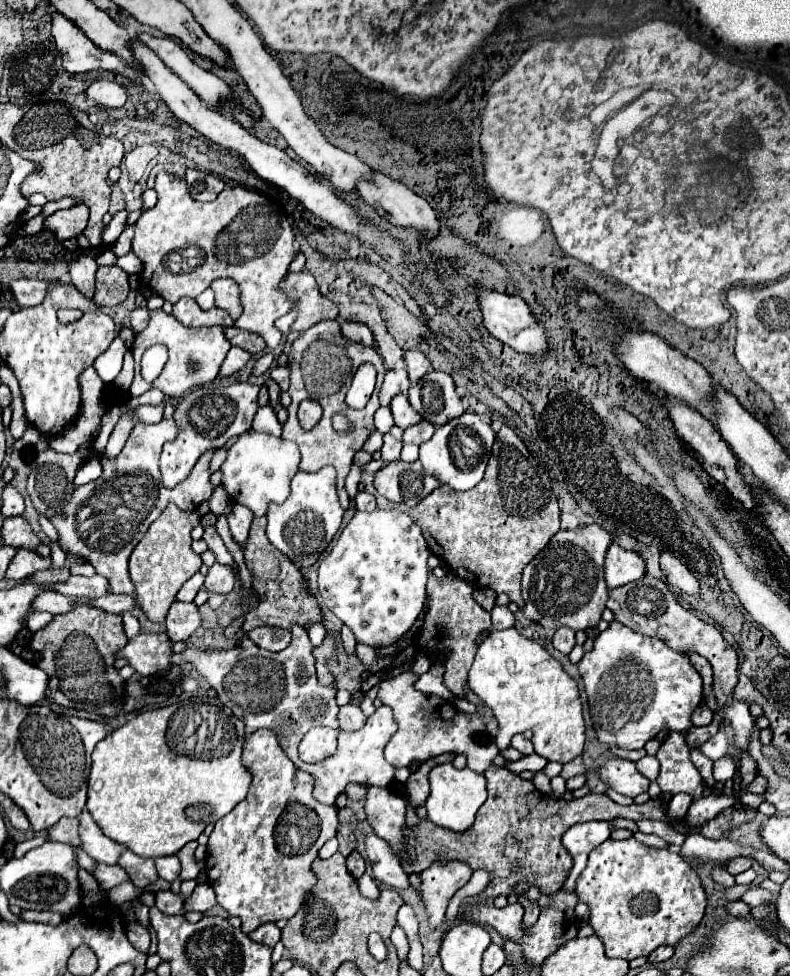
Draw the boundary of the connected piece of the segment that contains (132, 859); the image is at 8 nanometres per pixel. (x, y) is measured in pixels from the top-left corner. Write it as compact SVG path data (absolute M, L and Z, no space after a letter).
M125 850L121 854L119 866L125 868L125 872L129 872L131 882L137 888L145 888L145 886L157 882L157 878L159 878L157 870L155 870L155 862L151 858L141 858L141 856L133 854L131 850Z

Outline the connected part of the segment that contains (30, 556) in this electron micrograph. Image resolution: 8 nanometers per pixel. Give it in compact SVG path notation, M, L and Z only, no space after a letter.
M17 550L17 554L11 558L5 580L21 580L37 570L45 570L51 566L51 558L41 558L37 552L31 550Z

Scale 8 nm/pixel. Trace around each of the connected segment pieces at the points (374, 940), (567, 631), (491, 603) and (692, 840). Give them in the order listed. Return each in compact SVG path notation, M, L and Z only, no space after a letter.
M371 934L369 938L367 938L367 942L369 942L369 952L373 954L373 958L375 960L385 960L387 958L387 946L385 946L385 942L381 940L381 936L379 934Z
M565 626L557 628L555 634L553 634L553 646L555 646L559 652L569 654L571 648L575 646L575 632L573 632L571 628L565 628Z
M475 588L473 591L473 598L485 610L490 612L496 605L497 594L487 588Z
M699 832L689 834L683 848L681 848L681 856L685 860L693 860L697 864L707 864L711 860L725 864L735 857L752 855L753 853L754 851L750 847L742 847L727 838L711 840L703 838L703 834L699 834Z

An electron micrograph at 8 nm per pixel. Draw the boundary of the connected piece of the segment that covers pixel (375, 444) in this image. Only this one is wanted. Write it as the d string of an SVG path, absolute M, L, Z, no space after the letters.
M375 430L371 433L367 441L365 442L363 449L370 454L380 450L383 445L383 434Z

